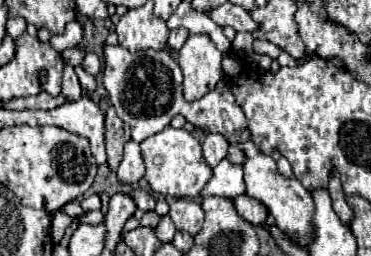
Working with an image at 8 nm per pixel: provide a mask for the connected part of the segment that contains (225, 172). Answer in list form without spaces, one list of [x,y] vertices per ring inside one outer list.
[[[227,158],[221,160],[213,168],[213,178],[205,184],[203,196],[227,196],[227,198],[237,198],[245,194],[245,184],[243,184],[243,168],[239,164],[229,162]]]

